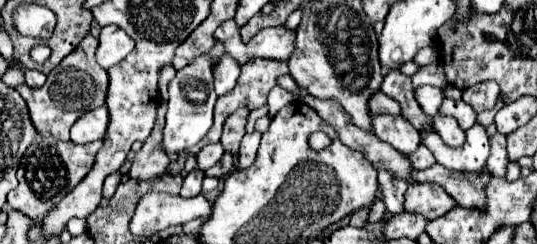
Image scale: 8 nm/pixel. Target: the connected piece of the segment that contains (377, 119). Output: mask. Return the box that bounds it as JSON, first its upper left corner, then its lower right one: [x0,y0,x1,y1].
[370,114,422,154]

